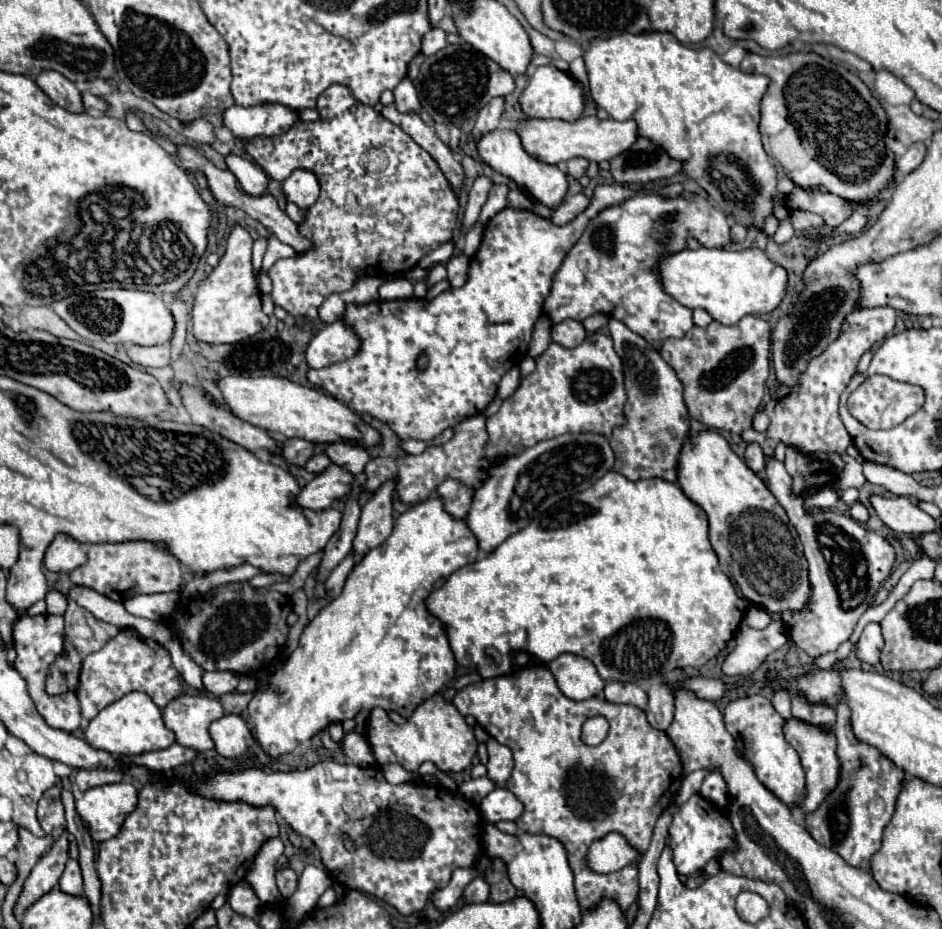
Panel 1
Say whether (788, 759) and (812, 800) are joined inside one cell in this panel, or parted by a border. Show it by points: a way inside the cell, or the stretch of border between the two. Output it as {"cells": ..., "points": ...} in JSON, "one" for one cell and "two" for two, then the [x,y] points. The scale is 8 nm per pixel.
{"cells":"two","points":[[785,720],[783,726],[784,737],[800,756],[806,778],[806,796],[799,809]]}

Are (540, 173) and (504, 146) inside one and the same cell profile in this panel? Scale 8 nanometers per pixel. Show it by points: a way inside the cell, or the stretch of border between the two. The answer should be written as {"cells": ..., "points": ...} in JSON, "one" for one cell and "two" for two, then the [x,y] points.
{"cells":"one","points":[[520,163]]}

